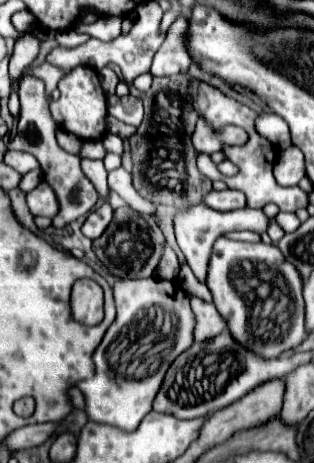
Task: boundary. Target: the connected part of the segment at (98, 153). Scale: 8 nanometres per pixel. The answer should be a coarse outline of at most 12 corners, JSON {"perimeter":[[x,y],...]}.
{"perimeter":[[86,140],[80,156],[102,160],[106,150],[100,140]]}

